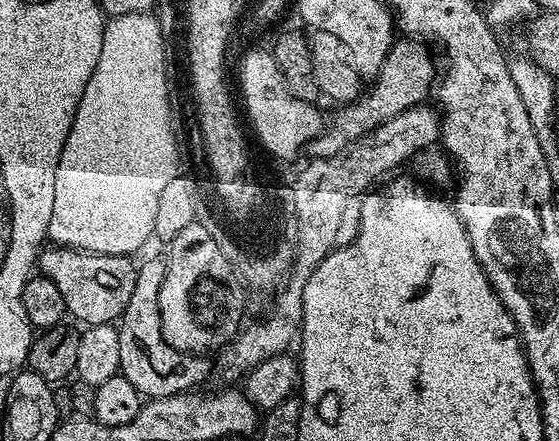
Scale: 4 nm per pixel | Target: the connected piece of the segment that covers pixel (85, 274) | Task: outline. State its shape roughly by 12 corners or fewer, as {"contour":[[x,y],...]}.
{"contour":[[45,247],[39,269],[68,316],[116,322],[131,303],[128,256]]}

